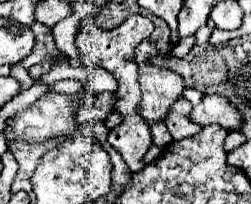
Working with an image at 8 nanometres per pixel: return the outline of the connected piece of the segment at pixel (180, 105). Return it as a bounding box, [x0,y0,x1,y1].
[165,97,203,141]

